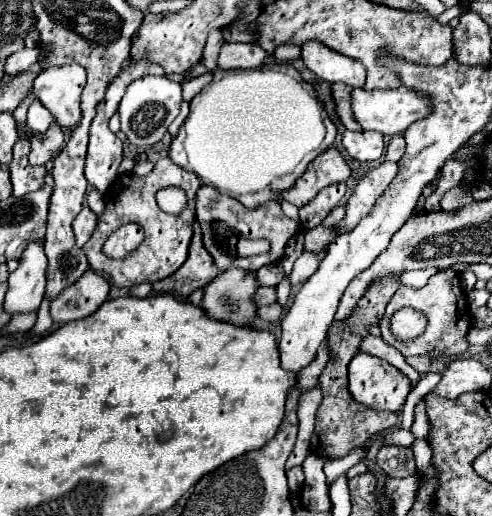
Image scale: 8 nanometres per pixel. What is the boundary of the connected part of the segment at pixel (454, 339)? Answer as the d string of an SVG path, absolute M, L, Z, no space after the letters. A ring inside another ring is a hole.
M441 270L437 272L435 276L429 278L427 286L423 288L413 288L413 286L401 286L395 296L391 298L391 302L387 304L387 310L385 310L385 316L379 320L379 328L381 328L381 338L395 346L397 350L401 350L401 354L407 358L407 356L419 356L419 354L429 354L431 360L437 360L441 356L455 356L455 354L463 354L469 346L467 342L467 330L471 328L471 314L469 314L469 306L467 306L467 298L465 298L465 292L461 288L461 282L459 282L459 274L455 270ZM403 306L413 306L417 310L421 310L425 316L427 316L427 328L425 332L411 340L411 342L399 342L397 338L391 336L389 332L389 316L403 308Z

